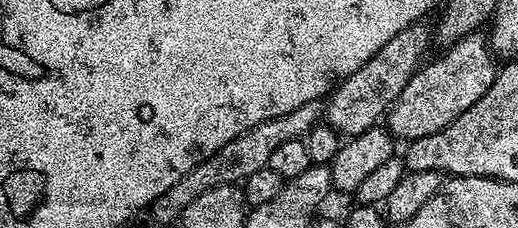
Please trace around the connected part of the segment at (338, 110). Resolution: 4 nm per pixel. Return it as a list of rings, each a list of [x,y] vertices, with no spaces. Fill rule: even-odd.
[[[421,22],[406,26],[406,30],[394,34],[394,38],[390,38],[390,42],[386,42],[386,46],[382,46],[382,50],[378,50],[370,62],[366,62],[366,66],[354,70],[354,74],[337,83],[326,100],[326,123],[329,127],[347,138],[362,134],[381,123],[382,117],[402,94],[406,82],[410,82],[416,69],[421,67],[425,59],[423,56],[428,52],[428,43],[433,43],[433,29],[426,25]]]

